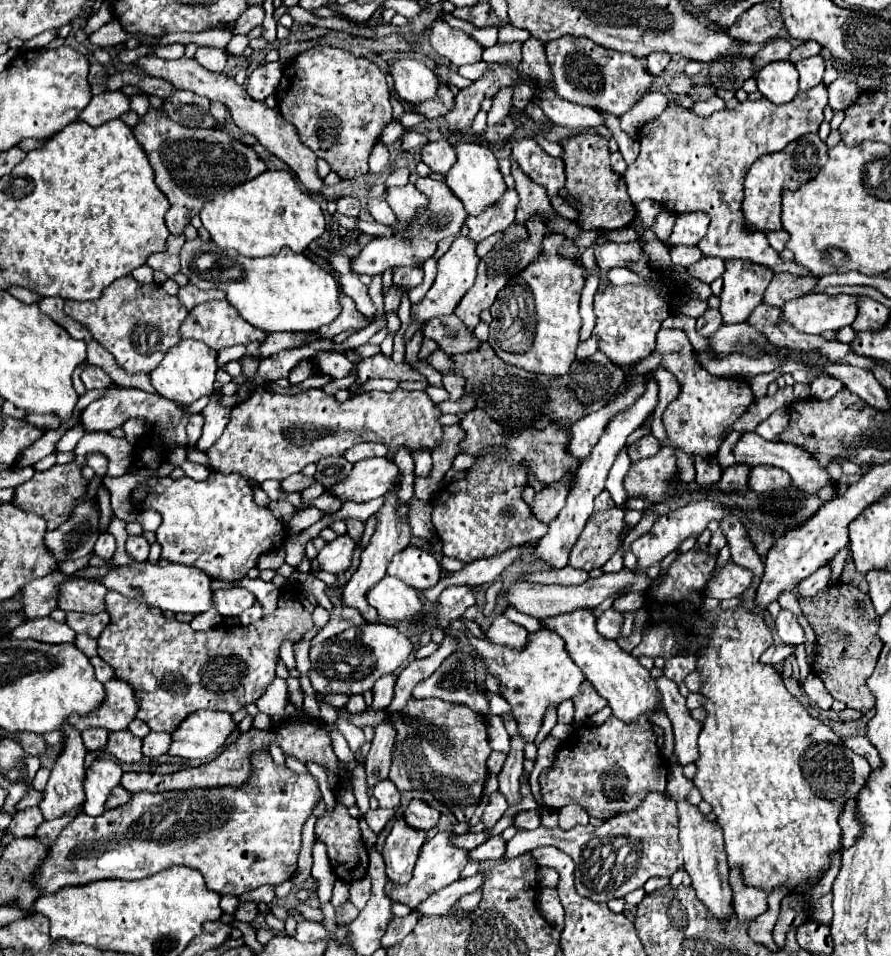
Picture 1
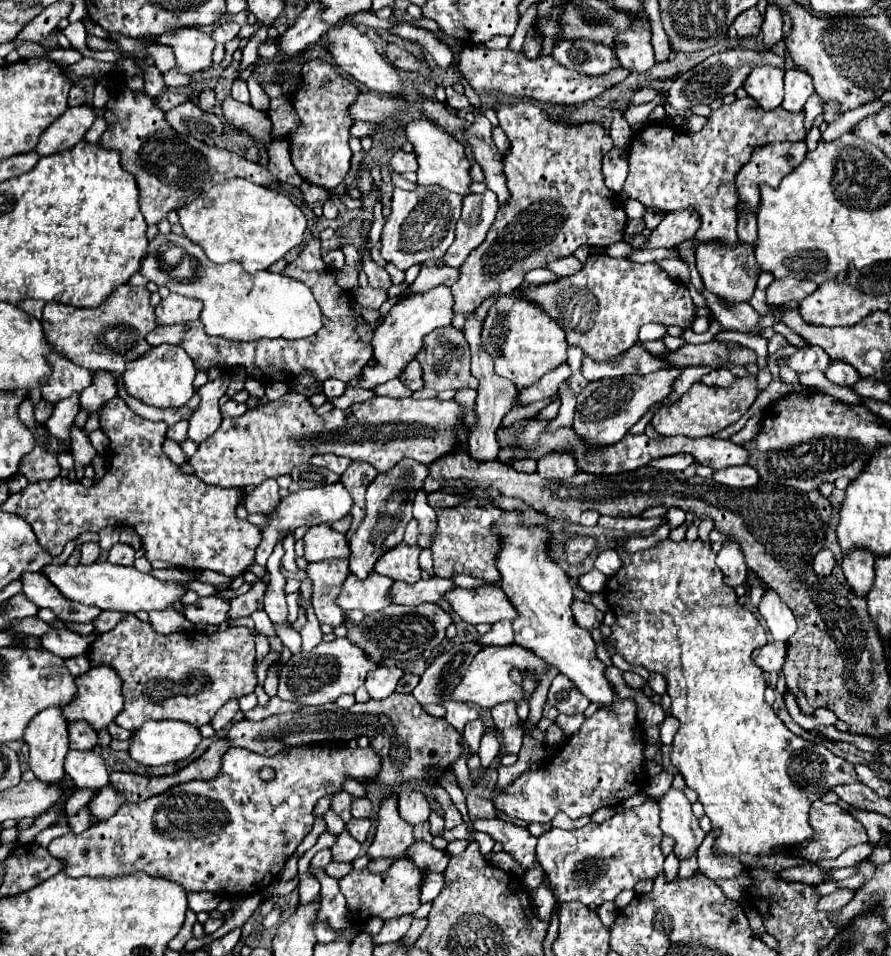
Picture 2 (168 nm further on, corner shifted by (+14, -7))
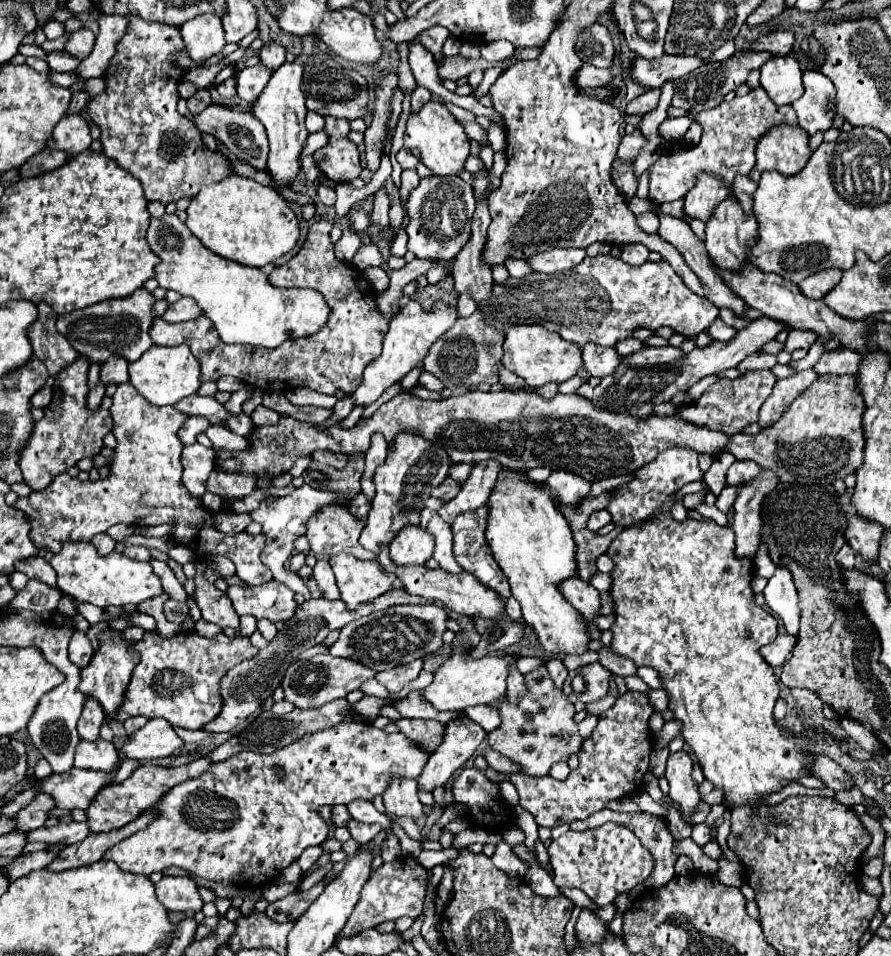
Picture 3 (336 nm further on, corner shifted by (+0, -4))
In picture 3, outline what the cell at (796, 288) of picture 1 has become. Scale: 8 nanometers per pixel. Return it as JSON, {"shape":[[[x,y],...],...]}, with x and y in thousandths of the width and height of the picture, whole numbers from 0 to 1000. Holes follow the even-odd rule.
{"shape":[[[924,281],[899,294],[897,302],[910,313],[924,313],[944,294],[944,288],[944,281]]]}

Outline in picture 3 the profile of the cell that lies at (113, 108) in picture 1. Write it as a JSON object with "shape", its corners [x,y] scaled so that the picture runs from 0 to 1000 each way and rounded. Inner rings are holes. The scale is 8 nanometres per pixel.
{"shape":[[[73,120],[59,135],[57,154],[77,162],[86,162],[102,152],[100,129],[91,120]]]}

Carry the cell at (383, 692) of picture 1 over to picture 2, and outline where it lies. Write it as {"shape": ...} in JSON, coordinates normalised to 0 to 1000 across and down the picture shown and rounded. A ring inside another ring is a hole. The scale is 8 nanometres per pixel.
{"shape":[[[425,697],[423,701],[414,703],[414,707],[410,711],[410,720],[416,730],[428,732],[428,730],[434,730],[437,726],[443,724],[446,711],[450,707],[452,707],[452,701],[446,697]]]}

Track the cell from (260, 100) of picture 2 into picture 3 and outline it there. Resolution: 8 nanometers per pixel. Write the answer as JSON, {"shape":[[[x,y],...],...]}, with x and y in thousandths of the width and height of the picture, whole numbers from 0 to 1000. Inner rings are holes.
{"shape":[[[302,43],[293,49],[291,53],[291,62],[295,68],[300,68],[302,72],[311,72],[313,68],[320,66],[320,49],[313,47],[311,43]]]}

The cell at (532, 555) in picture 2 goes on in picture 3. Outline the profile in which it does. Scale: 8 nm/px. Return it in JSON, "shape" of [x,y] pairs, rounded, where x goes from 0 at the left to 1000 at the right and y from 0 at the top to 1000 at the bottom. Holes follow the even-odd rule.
{"shape":[[[562,491],[547,522],[547,530],[549,541],[544,564],[551,572],[553,585],[574,612],[576,624],[585,633],[587,647],[603,662],[609,679],[618,683],[657,683],[661,666],[654,645],[634,629],[627,616],[623,616],[627,608],[648,599],[645,566],[636,543],[623,530],[614,512],[594,503],[587,493]]]}

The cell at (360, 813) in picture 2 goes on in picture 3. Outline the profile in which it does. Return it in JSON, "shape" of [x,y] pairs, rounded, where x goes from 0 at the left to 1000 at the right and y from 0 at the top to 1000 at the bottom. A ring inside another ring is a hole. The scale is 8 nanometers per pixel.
{"shape":[[[396,838],[389,842],[389,848],[394,853],[394,857],[398,859],[405,859],[405,861],[425,861],[425,863],[432,863],[432,867],[439,863],[439,859],[428,853],[416,838]]]}

